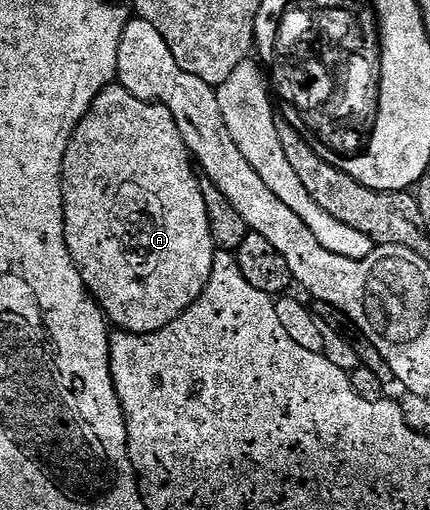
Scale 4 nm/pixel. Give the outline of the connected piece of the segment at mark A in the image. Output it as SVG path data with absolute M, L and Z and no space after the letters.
M116 82L110 84L93 102L93 106L81 118L81 122L75 127L73 138L65 150L63 159L63 217L65 218L65 242L71 251L73 262L85 282L87 291L95 297L95 303L103 310L104 316L116 329L132 332L133 334L149 334L169 326L193 302L201 298L209 278L213 274L213 264L217 251L213 242L213 234L209 224L209 214L205 198L199 185L200 177L195 176L196 169L193 167L193 157L191 151L185 146L185 138L181 138L181 130L177 130L177 122L173 114L163 104L156 104L150 100L142 100L129 90L125 90L123 85Z

